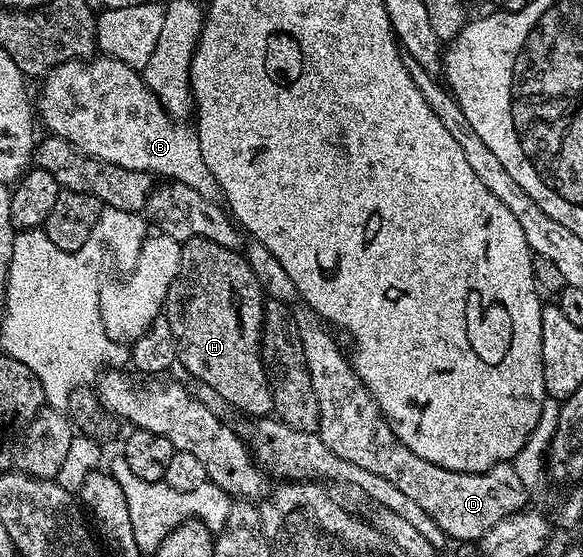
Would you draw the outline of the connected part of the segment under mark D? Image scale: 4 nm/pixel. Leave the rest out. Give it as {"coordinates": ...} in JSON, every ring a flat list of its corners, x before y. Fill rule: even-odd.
{"coordinates":[[303,307,297,313,298,329,300,330,300,342,304,342,304,358,308,362,308,374,310,385,316,394,316,402,320,402,320,422,318,423,318,437,333,450,340,454,340,458,361,466,372,474,380,474,380,478,388,478,395,486,400,486,400,491,408,494,417,504,425,510,444,530,451,541,481,541,483,534,492,530,500,518,511,516,513,512,521,512,527,507,528,493,520,482,519,475,510,462,497,464,483,472,457,472,456,470,444,470,444,466,436,466,420,458,420,454,412,454,400,438,392,430,392,426,386,420,386,415,380,410,380,406,372,398,372,394,364,386,364,382,354,372,353,363,344,353,338,349,338,344,329,336,327,325,315,315,308,307]]}

